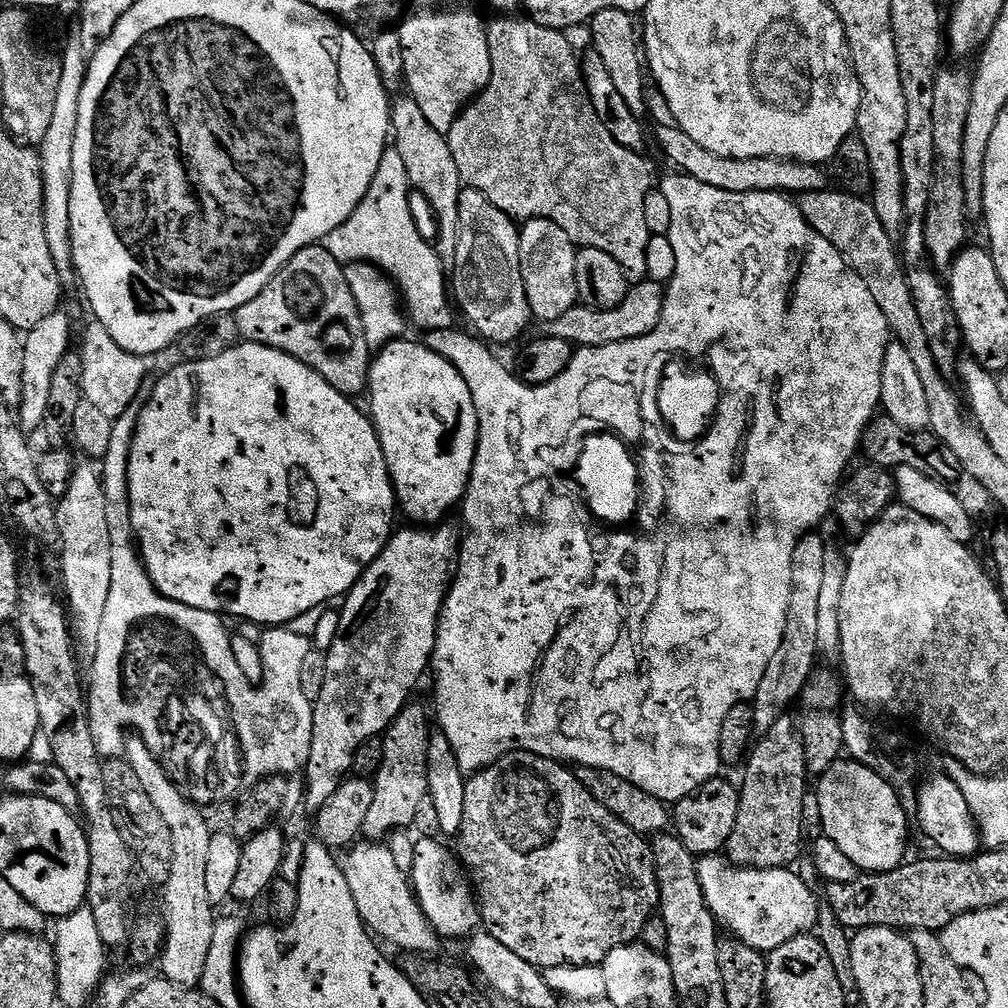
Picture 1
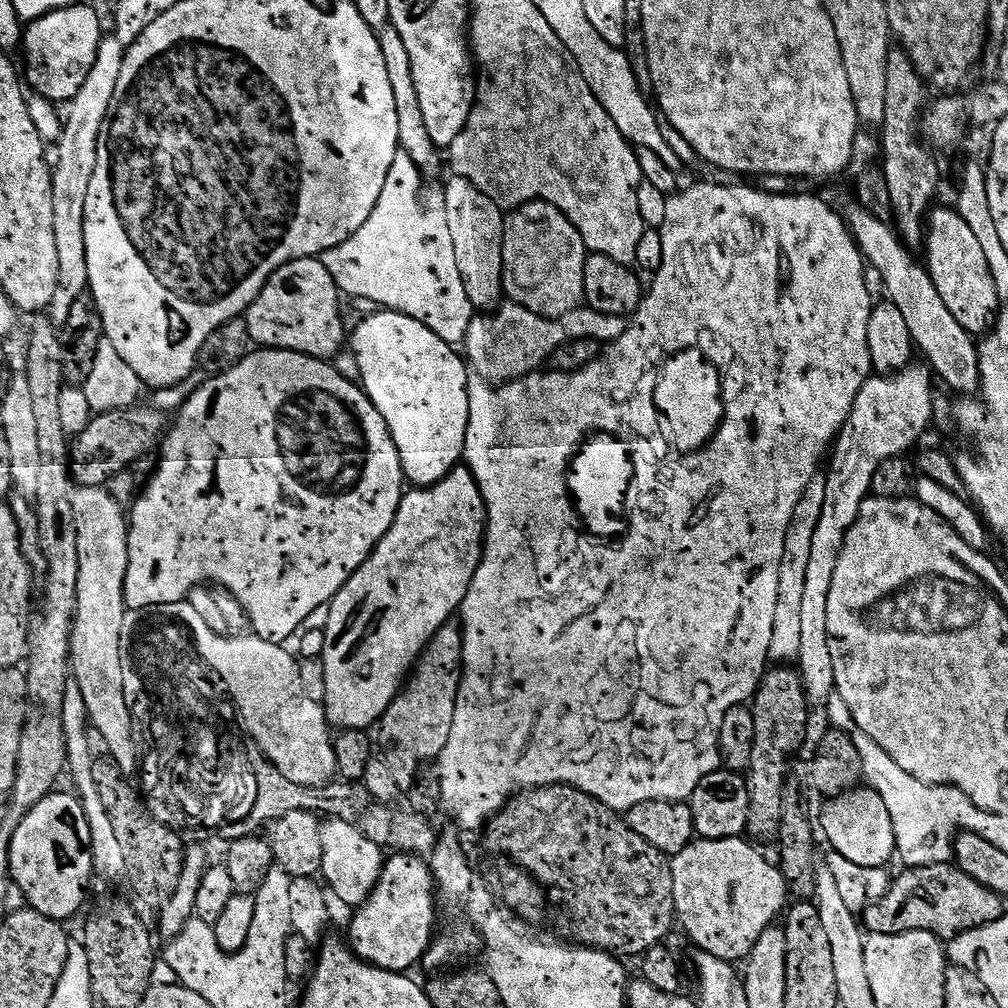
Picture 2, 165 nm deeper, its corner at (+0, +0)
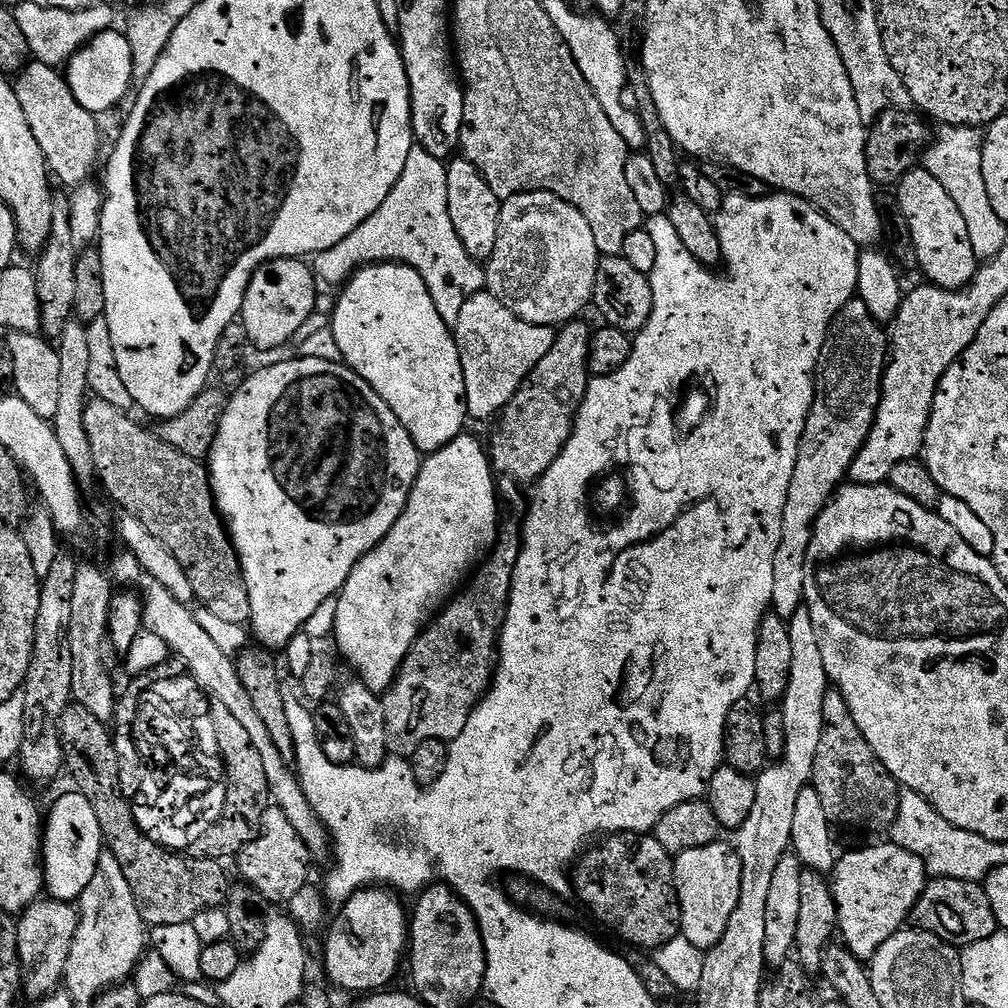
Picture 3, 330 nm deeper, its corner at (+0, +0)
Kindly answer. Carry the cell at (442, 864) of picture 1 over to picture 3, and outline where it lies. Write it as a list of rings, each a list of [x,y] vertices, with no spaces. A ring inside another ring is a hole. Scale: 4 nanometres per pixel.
[[[384,886],[361,888],[360,891],[343,901],[344,909],[331,921],[327,929],[328,941],[324,944],[324,966],[328,970],[328,980],[336,988],[344,992],[360,992],[356,994],[375,994],[387,989],[388,984],[396,976],[400,968],[400,955],[405,955],[409,947],[410,916],[404,913],[404,904],[395,891]]]

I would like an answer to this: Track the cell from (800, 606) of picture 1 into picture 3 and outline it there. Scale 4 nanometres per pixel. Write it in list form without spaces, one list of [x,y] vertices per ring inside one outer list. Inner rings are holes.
[[[854,298],[846,302],[832,320],[826,342],[818,354],[816,393],[798,446],[798,462],[794,462],[794,476],[790,478],[782,514],[782,538],[774,558],[774,594],[770,608],[784,620],[791,620],[804,604],[806,554],[812,526],[825,501],[845,483],[848,467],[872,426],[872,418],[880,404],[888,338],[885,325],[866,310],[866,302]]]

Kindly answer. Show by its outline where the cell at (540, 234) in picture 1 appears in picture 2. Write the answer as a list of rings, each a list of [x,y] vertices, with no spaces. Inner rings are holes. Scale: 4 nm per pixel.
[[[533,200],[507,217],[502,242],[504,295],[542,318],[558,318],[581,307],[584,298],[586,249],[578,230],[553,204]]]

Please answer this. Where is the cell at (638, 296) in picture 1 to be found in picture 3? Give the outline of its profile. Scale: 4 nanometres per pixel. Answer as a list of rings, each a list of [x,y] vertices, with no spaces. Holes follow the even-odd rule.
[[[487,290],[474,294],[466,306],[462,306],[462,314],[458,314],[458,322],[454,325],[454,335],[464,375],[464,405],[473,421],[491,421],[504,411],[534,366],[546,358],[556,333],[556,328],[538,326],[518,318]]]

